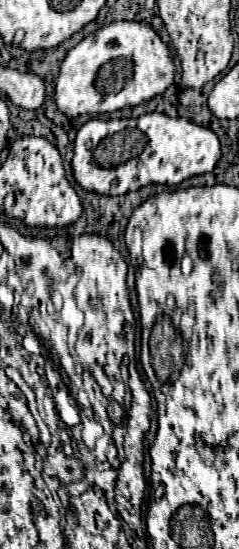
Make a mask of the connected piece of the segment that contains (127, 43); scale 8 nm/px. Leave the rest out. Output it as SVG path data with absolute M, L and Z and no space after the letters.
M114 21L68 51L60 67L54 99L58 109L70 119L82 113L112 113L162 95L174 83L174 73L176 65L170 49L150 23Z

